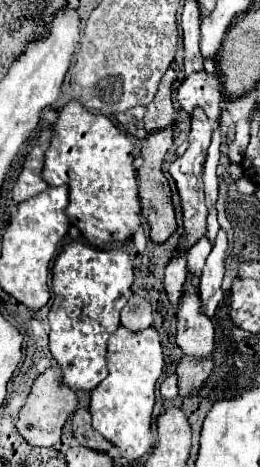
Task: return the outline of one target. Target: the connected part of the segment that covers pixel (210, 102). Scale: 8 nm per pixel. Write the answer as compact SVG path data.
M206 70L190 74L178 88L178 102L188 114L192 114L194 106L202 106L210 120L218 120L222 112L222 92L218 74L208 74Z

